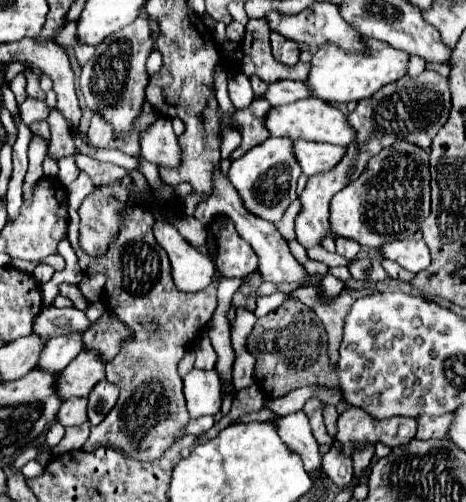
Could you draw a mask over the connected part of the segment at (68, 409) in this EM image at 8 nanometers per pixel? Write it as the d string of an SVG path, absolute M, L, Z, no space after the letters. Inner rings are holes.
M69 398L59 408L57 420L67 426L81 426L87 422L87 398Z

